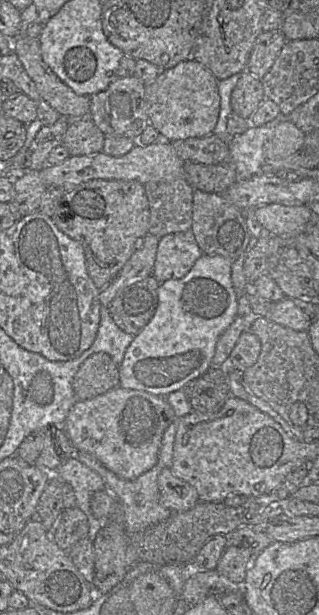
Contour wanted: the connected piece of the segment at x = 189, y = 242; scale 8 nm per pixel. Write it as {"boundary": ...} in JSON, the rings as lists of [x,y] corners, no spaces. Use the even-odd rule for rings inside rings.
{"boundary":[[[192,230],[160,238],[152,276],[163,283],[181,279],[203,255]]]}

